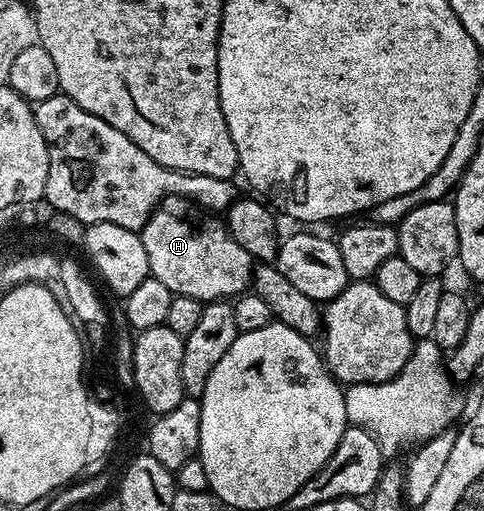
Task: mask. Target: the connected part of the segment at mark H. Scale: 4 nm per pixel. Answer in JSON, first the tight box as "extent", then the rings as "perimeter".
{"extent":[139,208,254,304],"perimeter":[[[168,208],[157,209],[144,229],[139,231],[151,277],[162,280],[174,296],[190,296],[201,304],[232,300],[249,289],[254,260],[246,248],[240,247],[229,236],[223,221],[215,222],[212,216],[187,218],[184,214],[164,209]]]}

